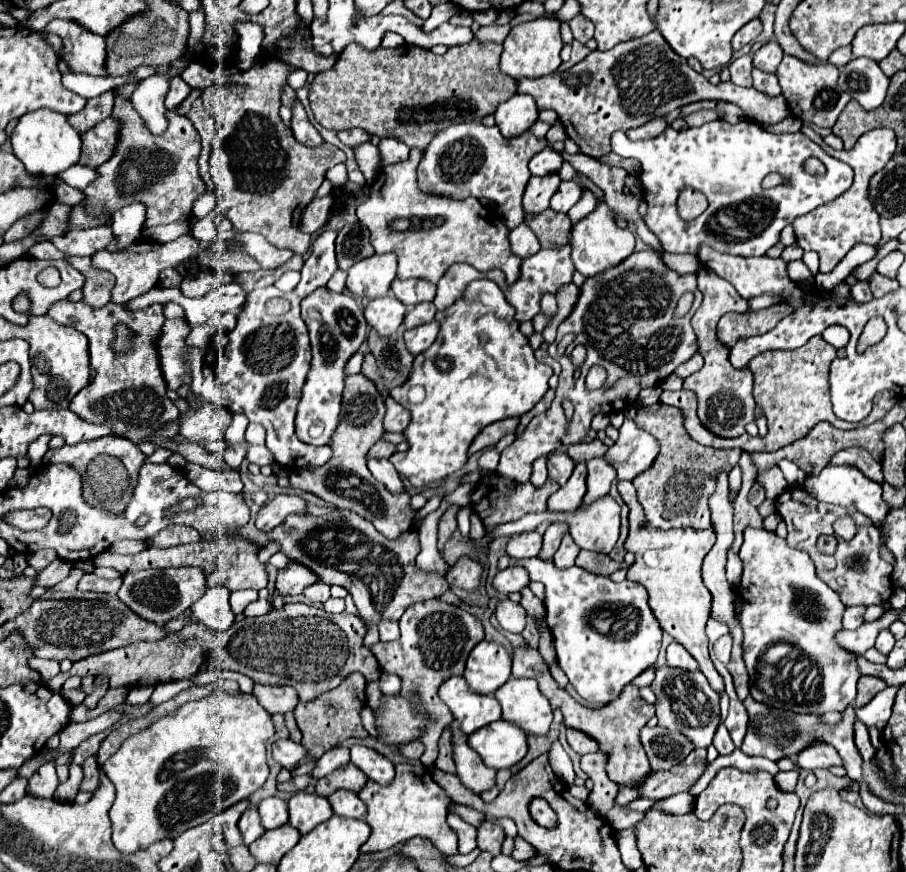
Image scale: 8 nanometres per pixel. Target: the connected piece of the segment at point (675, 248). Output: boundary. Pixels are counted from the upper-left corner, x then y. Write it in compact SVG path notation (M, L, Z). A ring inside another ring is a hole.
M717 119L687 131L667 127L659 137L645 141L631 141L625 133L617 131L613 133L611 147L617 155L641 163L639 179L643 189L647 189L643 195L649 203L643 221L659 239L663 251L669 253L691 253L705 243L719 253L741 257L765 255L779 241L779 233L785 225L837 199L853 183L853 169L829 157L805 135L789 133L775 137L747 119L737 125ZM809 157L815 157L825 165L823 175L811 175L803 169L803 163ZM771 171L785 175L789 185L763 189L761 181ZM677 187L695 187L707 195L707 211L693 221L683 221L675 207Z

